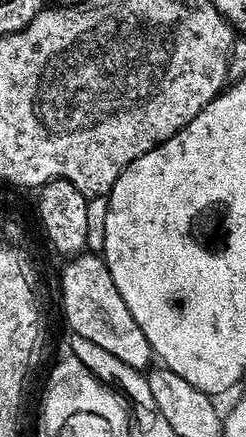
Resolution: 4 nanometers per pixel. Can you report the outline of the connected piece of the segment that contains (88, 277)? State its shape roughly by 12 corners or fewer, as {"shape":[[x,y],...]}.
{"shape":[[105,259],[63,264],[69,331],[126,366],[155,359]]}

